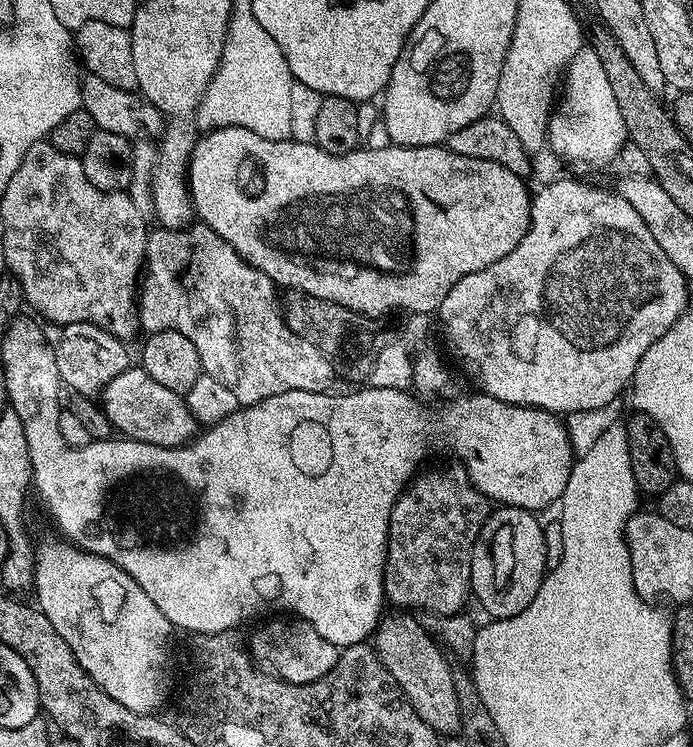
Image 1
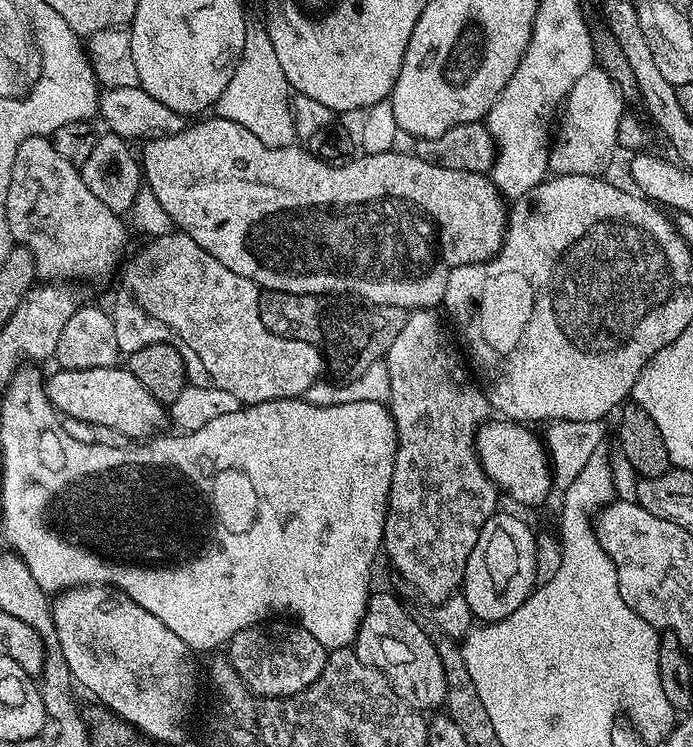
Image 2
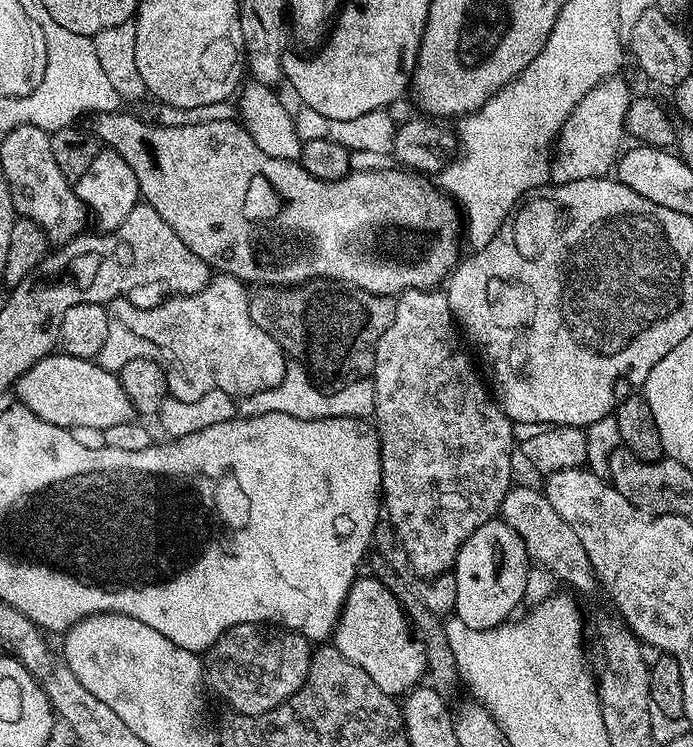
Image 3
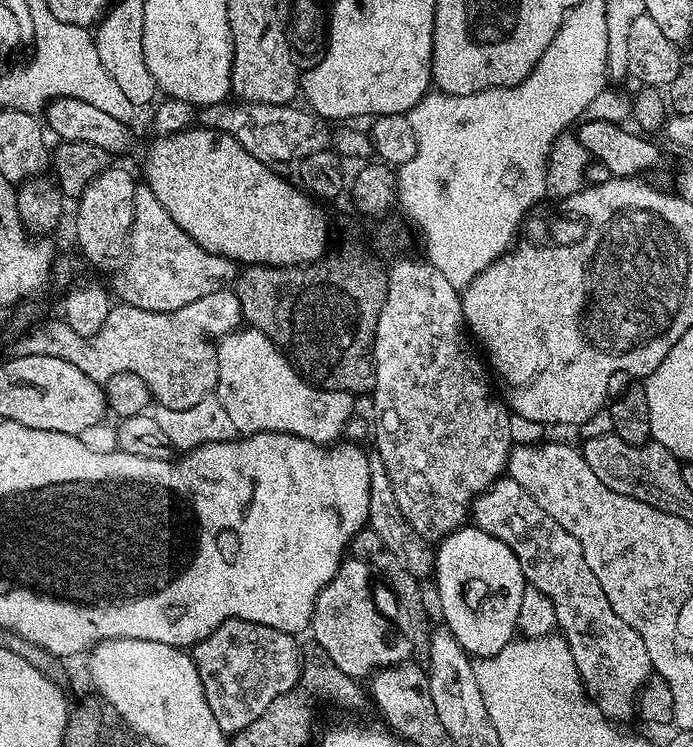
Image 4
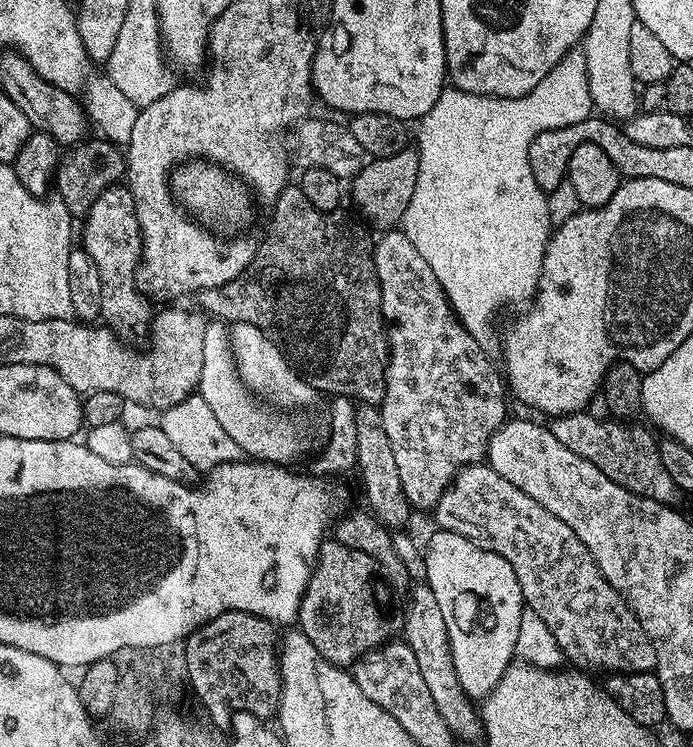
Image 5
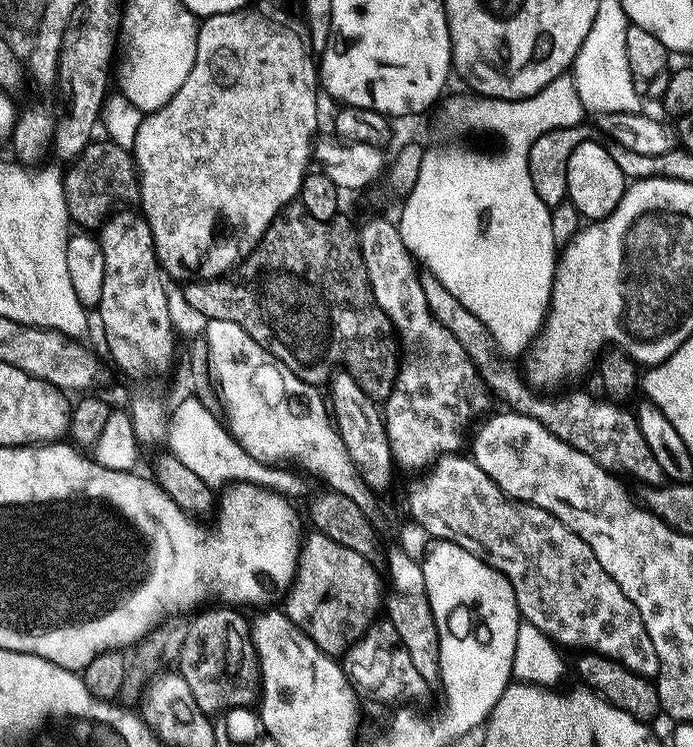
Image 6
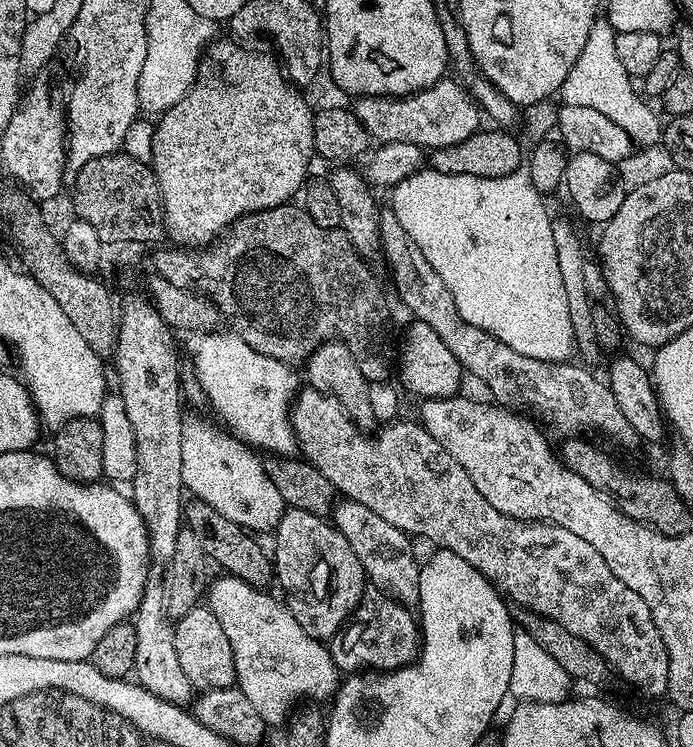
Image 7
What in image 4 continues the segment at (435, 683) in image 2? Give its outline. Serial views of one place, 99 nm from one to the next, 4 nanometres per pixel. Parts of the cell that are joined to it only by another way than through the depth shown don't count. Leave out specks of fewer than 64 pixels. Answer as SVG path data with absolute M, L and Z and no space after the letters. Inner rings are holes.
M341 559L338 570L330 582L320 589L314 602L311 639L342 670L342 674L360 678L363 672L388 668L392 664L403 664L414 651L414 645L404 633L400 632L389 617L380 613L376 600L372 597L373 569L364 560Z

